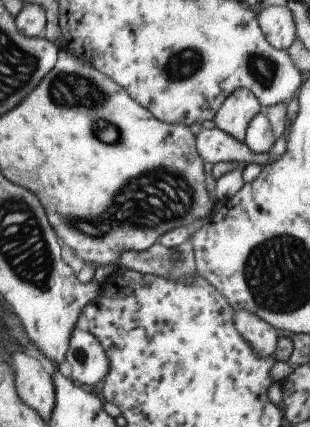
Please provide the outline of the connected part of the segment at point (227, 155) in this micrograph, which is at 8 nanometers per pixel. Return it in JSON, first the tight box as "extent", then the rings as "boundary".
{"extent":[195,127,271,165],"boundary":[[[217,127],[202,128],[195,137],[195,148],[202,162],[215,164],[216,162],[255,162],[266,165],[271,162],[267,154],[256,155],[244,144],[237,142],[233,136]]]}

